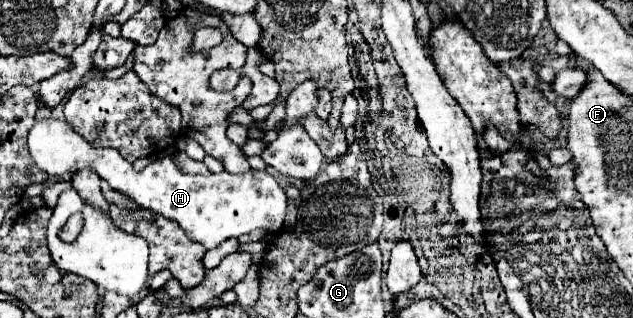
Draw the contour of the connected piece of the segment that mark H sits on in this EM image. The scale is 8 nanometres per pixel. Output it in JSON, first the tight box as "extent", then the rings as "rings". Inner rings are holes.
{"extent":[29,119,287,249],"rings":[[[43,119],[37,121],[29,133],[29,151],[37,167],[49,175],[75,173],[79,169],[95,169],[101,179],[109,181],[111,189],[129,195],[139,207],[157,211],[175,219],[191,241],[201,243],[207,249],[219,247],[231,237],[239,237],[253,229],[267,229],[275,233],[285,223],[287,197],[279,183],[265,171],[247,171],[243,175],[231,175],[227,171],[219,175],[187,175],[171,157],[149,163],[143,171],[135,171],[133,163],[123,159],[113,149],[95,149],[81,139],[67,121]]]}

